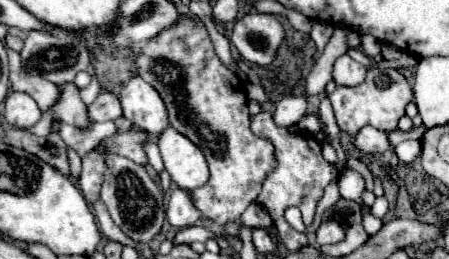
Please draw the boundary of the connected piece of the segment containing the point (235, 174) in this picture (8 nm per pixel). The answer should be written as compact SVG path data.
M180 16L172 26L148 40L136 56L136 68L138 76L152 84L162 96L168 108L170 126L190 138L208 160L208 184L190 192L194 206L204 218L218 224L238 220L246 206L254 202L256 194L260 194L264 174L276 166L276 160L272 158L272 142L258 138L250 130L244 82L220 62L208 30L200 20L190 16Z

